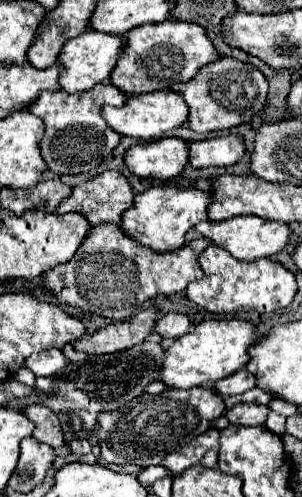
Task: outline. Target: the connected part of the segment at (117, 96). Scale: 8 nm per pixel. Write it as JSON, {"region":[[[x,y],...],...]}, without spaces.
{"region":[[[99,83],[91,91],[65,93],[65,91],[43,91],[35,103],[27,107],[29,113],[43,119],[45,133],[39,141],[41,157],[47,163],[47,169],[57,175],[79,175],[89,173],[101,165],[101,161],[115,149],[121,135],[109,129],[101,117],[103,105],[123,105],[125,93],[113,87],[111,83]]]}

